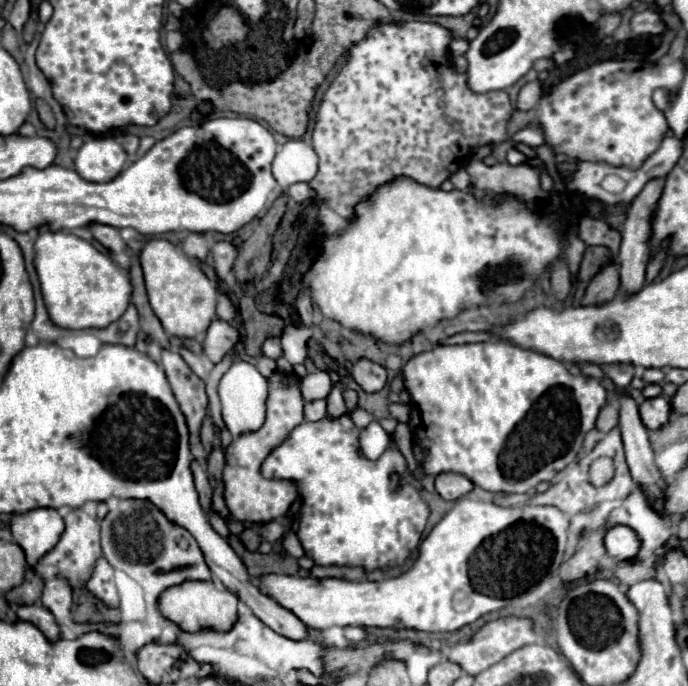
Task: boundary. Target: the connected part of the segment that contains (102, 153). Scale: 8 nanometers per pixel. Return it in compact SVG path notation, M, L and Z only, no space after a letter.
M88 136L78 150L76 172L80 172L84 180L108 182L122 172L124 162L126 150L114 136Z

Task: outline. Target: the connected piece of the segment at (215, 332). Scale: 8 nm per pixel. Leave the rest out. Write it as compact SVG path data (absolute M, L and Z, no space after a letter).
M212 320L212 324L206 330L206 338L202 342L204 354L208 356L210 362L218 364L222 360L222 356L236 346L238 338L240 338L240 334L236 328L232 328L230 324L226 324L222 320Z

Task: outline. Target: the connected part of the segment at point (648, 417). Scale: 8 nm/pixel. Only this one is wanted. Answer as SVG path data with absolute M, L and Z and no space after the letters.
M664 396L644 400L642 406L640 406L640 416L644 420L644 426L648 426L648 430L658 430L658 428L662 428L664 424L670 422L672 404Z

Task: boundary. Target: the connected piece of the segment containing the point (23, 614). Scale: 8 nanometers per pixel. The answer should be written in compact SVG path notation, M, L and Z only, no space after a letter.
M30 604L30 606L16 606L16 616L20 620L32 620L50 640L60 638L60 630L56 624L54 614L44 604Z

